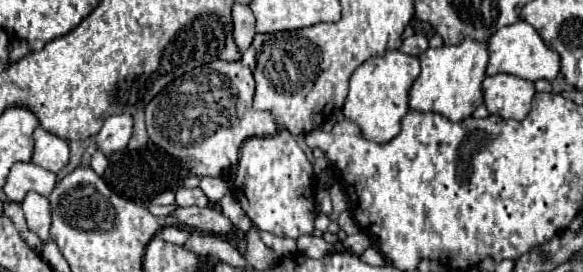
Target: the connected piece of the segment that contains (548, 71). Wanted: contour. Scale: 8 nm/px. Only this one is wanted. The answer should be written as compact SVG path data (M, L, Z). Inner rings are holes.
M517 21L509 27L499 29L497 33L493 33L493 37L489 37L487 41L487 49L489 49L489 63L487 63L487 75L497 75L497 73L511 73L529 81L537 81L537 79L555 79L559 75L559 57L557 53L553 53L553 49L549 49L541 37L535 33L535 29L525 23L525 21Z

